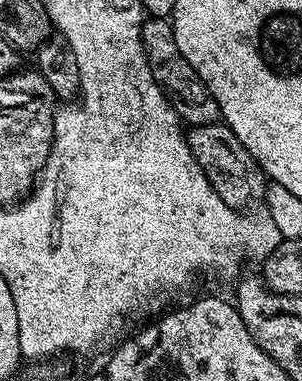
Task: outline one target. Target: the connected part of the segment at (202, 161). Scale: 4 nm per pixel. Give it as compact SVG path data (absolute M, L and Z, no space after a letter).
M217 121L207 127L194 127L187 132L190 153L194 153L194 161L198 161L201 171L206 173L210 185L226 201L226 205L244 209L247 203L263 200L266 176L262 168L256 164L255 157L238 141L238 137L228 128L227 123Z

